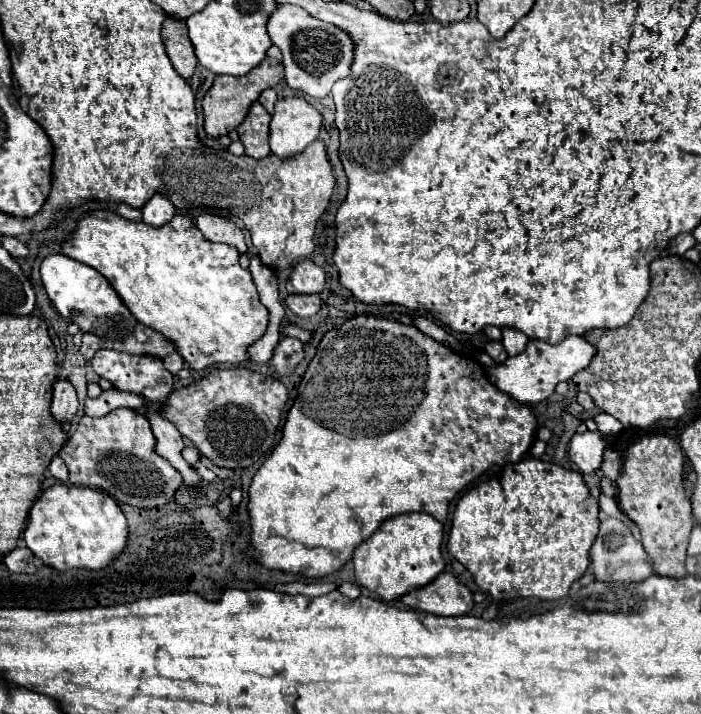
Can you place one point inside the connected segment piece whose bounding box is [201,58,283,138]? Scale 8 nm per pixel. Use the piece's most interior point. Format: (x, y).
(225, 105)

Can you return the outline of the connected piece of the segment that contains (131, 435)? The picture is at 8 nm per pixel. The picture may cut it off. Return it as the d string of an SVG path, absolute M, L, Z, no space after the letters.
M115 408L103 418L91 418L91 416L81 416L75 434L69 438L67 446L61 448L59 456L65 460L69 468L69 480L75 486L91 486L95 490L101 490L109 496L115 496L119 502L139 506L139 508L159 508L167 504L173 496L175 490L183 484L179 472L167 464L167 460L155 456L153 452L155 446L155 436L151 432L149 420L139 414L137 410L131 408Z

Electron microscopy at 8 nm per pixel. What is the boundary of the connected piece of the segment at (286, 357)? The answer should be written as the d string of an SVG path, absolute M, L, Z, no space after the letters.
M283 338L275 350L273 350L273 356L269 360L269 370L277 376L277 378L283 378L283 376L291 376L297 368L297 364L303 360L303 344L301 340L297 338Z

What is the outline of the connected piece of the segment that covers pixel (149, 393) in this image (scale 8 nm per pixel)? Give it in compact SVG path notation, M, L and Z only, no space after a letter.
M99 350L95 354L95 358L91 360L91 366L101 378L113 382L113 386L117 390L143 394L151 406L157 406L163 400L167 400L167 396L173 388L173 374L167 372L163 368L161 358L155 358L155 356L133 356L133 354L119 354L115 350Z

